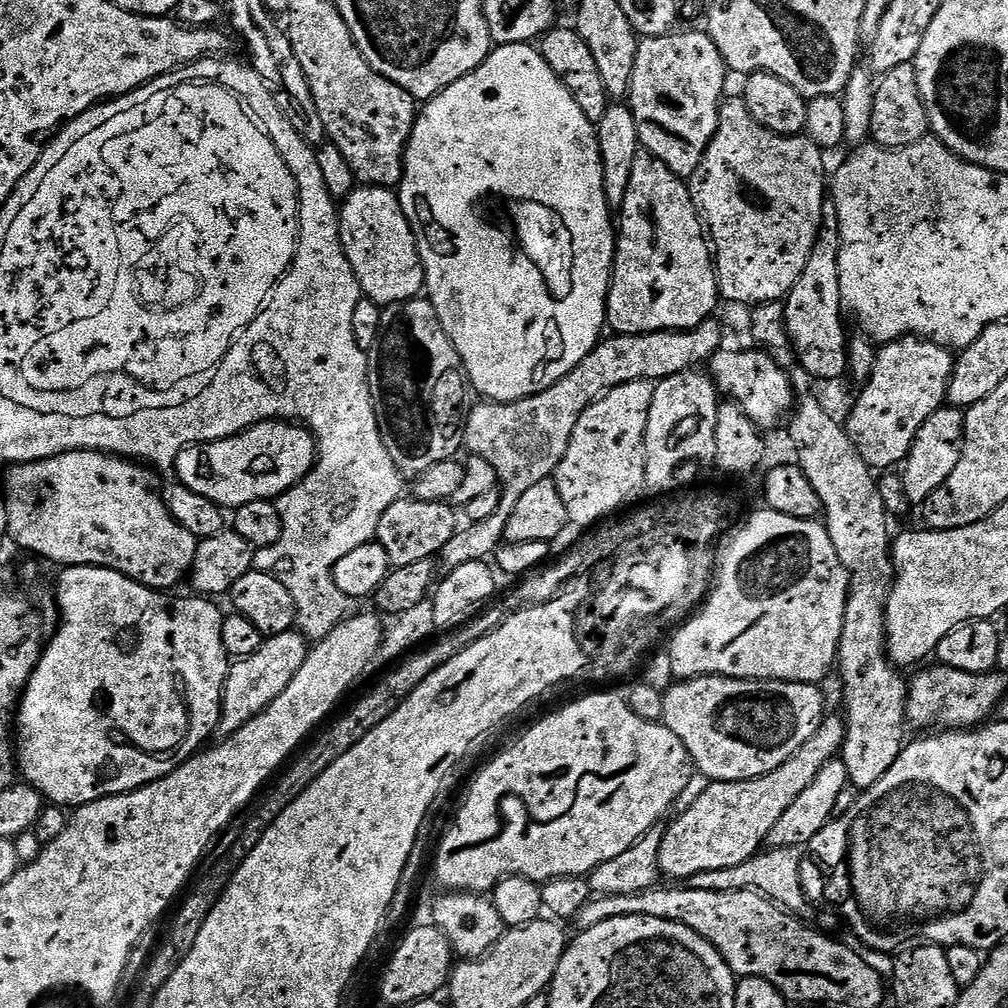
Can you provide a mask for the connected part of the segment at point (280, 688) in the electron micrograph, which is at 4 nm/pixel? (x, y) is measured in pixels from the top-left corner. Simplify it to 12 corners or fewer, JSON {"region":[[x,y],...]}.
{"region":[[293,630],[232,660],[219,735],[242,730],[294,682],[310,644]]}

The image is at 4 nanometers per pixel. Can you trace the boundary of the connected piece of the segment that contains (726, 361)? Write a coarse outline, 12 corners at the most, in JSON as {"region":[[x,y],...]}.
{"region":[[715,352],[710,375],[762,430],[794,408],[775,355]]}

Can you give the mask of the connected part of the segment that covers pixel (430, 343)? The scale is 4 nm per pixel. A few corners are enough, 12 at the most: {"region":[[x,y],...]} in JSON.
{"region":[[432,301],[387,305],[378,430],[414,478],[464,448],[470,384]]}

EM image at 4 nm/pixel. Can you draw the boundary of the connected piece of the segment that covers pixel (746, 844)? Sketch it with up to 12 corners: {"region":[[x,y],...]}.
{"region":[[843,715],[770,774],[709,783],[664,828],[661,873],[740,867],[841,755]]}

